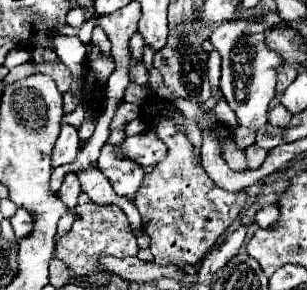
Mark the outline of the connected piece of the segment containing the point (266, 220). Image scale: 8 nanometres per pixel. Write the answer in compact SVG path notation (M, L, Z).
M266 205L256 213L256 223L260 227L270 227L278 221L278 215L280 215L280 211L278 211L276 205Z

